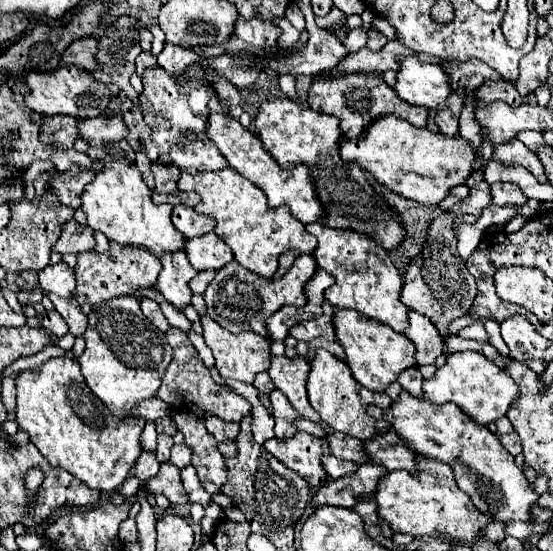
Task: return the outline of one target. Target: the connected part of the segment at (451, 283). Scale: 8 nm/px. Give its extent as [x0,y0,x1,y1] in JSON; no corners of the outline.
[400,181,492,339]

